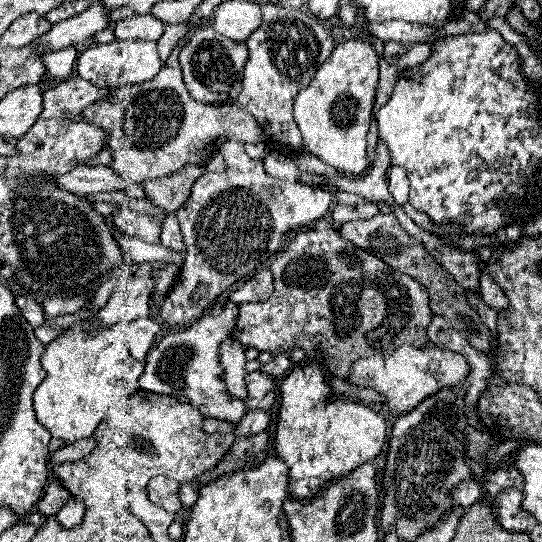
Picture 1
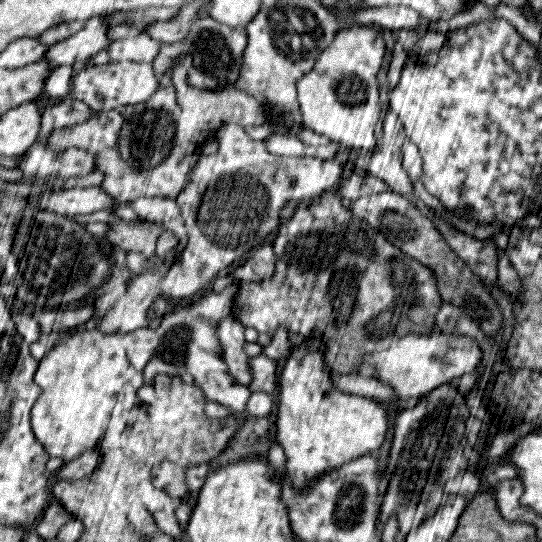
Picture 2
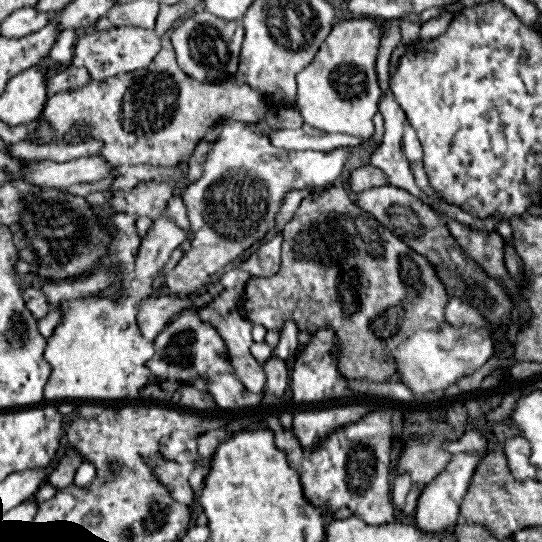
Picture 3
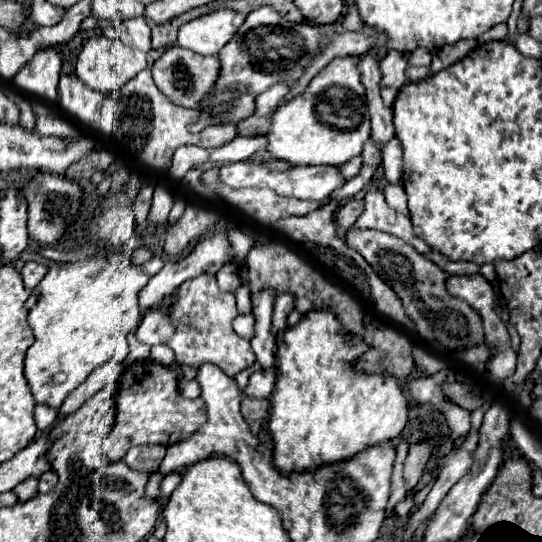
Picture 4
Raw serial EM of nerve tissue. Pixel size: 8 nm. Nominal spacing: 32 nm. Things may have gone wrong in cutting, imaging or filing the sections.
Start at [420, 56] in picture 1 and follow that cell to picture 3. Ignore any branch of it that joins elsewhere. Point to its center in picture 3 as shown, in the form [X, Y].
[436, 27]

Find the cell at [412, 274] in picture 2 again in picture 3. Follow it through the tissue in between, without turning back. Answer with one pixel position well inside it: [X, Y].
[380, 294]

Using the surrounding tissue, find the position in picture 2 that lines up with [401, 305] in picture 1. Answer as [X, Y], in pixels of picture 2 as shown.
[407, 291]

